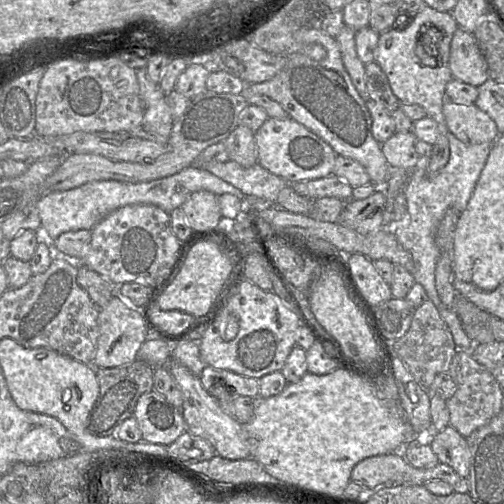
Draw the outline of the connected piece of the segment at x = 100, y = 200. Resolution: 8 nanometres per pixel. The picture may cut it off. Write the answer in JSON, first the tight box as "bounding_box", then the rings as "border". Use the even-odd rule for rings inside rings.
{"bounding_box":[36,165,246,242],"border":[[[192,165],[171,176],[148,182],[91,181],[70,190],[51,192],[38,199],[36,207],[41,220],[42,239],[53,242],[64,232],[91,231],[98,222],[111,212],[126,205],[150,204],[170,213],[174,209],[180,208],[193,192],[199,190],[210,191],[217,196],[230,193],[242,199],[243,202],[246,199],[246,196],[239,189],[199,165]],[[178,185],[184,186],[188,190],[188,194],[178,192],[176,189]]]}

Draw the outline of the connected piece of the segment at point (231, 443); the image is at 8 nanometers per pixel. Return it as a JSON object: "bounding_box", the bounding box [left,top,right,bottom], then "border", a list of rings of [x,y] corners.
{"bounding_box":[168,356,250,460],"border":[[[172,356],[168,362],[168,370],[183,395],[181,414],[186,423],[186,431],[209,442],[217,455],[225,459],[240,460],[250,457],[247,432],[244,431],[243,425],[221,410],[219,401],[203,388],[199,376],[173,361]]]}

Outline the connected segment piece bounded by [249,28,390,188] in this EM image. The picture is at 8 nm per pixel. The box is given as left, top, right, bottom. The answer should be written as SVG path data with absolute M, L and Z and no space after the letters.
M311 28L297 30L294 39L302 43L321 44L327 51L326 57L317 61L301 53L291 54L286 57L285 66L272 79L250 84L250 90L280 103L291 119L328 143L336 155L359 162L367 171L371 183L381 188L388 178L390 165L381 144L373 137L371 114L344 67L336 38L321 28Z

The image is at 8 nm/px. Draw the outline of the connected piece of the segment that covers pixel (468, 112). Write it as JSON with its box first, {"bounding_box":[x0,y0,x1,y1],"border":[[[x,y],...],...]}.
{"bounding_box":[443,100,499,145],"border":[[[446,100],[443,115],[448,131],[467,145],[494,143],[499,136],[494,120],[475,104]]]}

